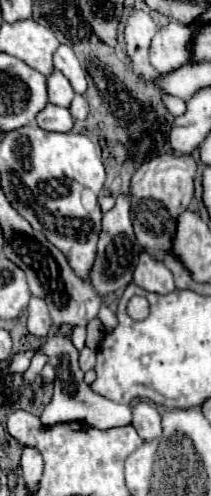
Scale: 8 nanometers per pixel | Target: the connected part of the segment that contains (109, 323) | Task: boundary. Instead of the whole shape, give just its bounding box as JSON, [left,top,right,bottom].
[100,305,118,333]

